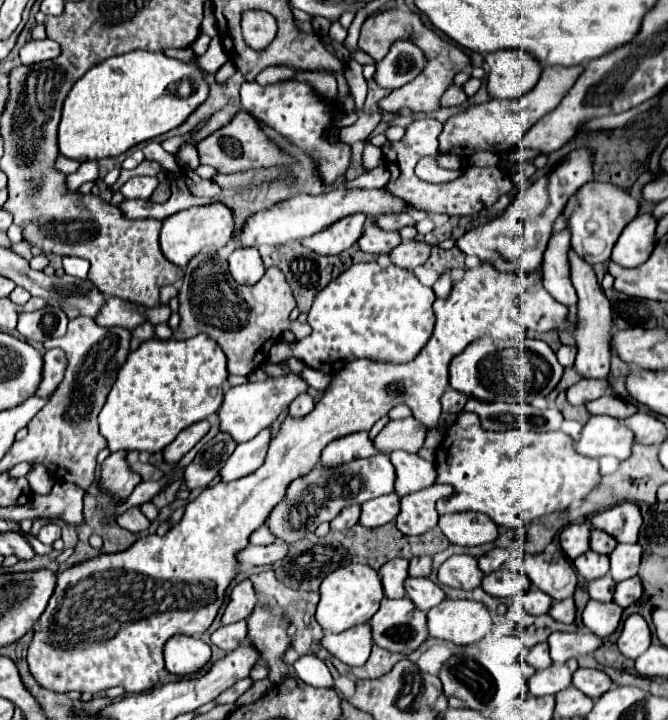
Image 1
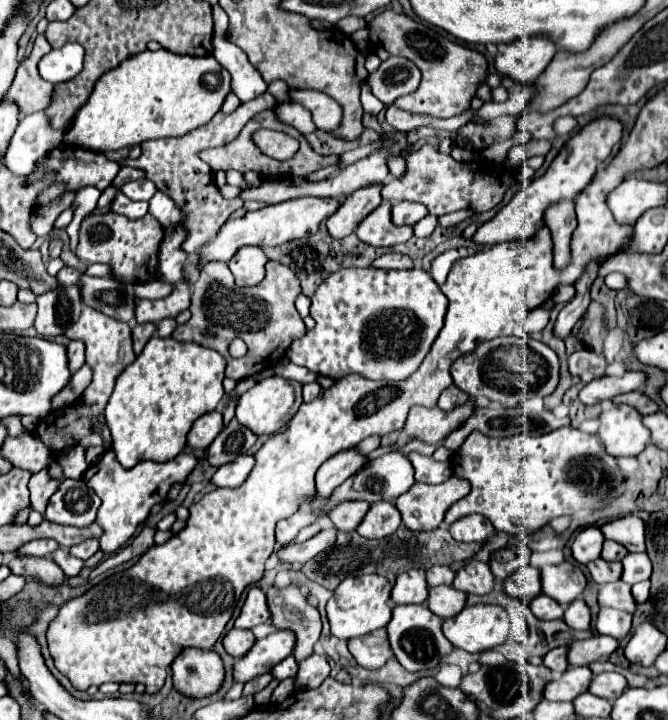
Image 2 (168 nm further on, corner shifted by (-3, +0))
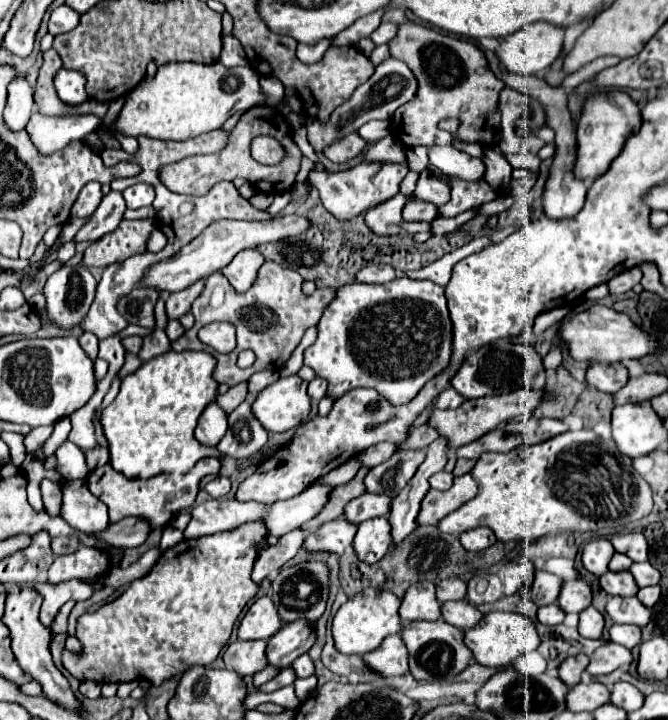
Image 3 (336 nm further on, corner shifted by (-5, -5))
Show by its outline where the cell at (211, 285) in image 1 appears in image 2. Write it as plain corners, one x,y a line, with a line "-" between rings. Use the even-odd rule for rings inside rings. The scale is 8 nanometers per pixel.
207,262
199,268
199,280
193,286
191,318
183,326
177,326
171,336
179,342
197,342
217,350
227,360
225,374
233,380
243,380
279,362
287,346
307,334
303,318
295,310
295,298
299,294
301,286
295,272
279,262
269,262
265,278
251,288
239,288
225,262
-
209,330
213,330
213,334
207,334
-
233,338
241,338
247,344
243,358
229,354

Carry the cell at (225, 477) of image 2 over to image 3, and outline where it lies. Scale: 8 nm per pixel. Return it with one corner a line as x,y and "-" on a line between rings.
217,477
217,479
209,481
205,489
207,489
207,493
209,493
213,499
219,499
219,497
223,497
223,495
229,493
231,485
229,485
229,479
227,479
227,477

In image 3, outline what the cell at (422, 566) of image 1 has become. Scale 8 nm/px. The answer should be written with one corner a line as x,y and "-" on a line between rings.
445,579
437,585
437,599
441,603
465,599
465,597
467,597
467,583
463,583
461,579

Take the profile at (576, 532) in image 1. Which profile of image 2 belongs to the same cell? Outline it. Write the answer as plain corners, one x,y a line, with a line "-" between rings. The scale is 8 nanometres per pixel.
587,526
587,528
579,530
575,534
575,540
573,540
573,546
571,546
573,558
579,564
587,564
587,562
599,558
603,540
605,538
603,538
603,534
601,534
601,530
597,526

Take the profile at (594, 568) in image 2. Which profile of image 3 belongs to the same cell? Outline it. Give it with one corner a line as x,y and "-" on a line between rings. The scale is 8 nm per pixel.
623,571
623,573
605,573
599,577
601,581
601,587
609,593
609,595
619,595
619,597
633,597
637,595
639,587
633,579
633,575
629,571

